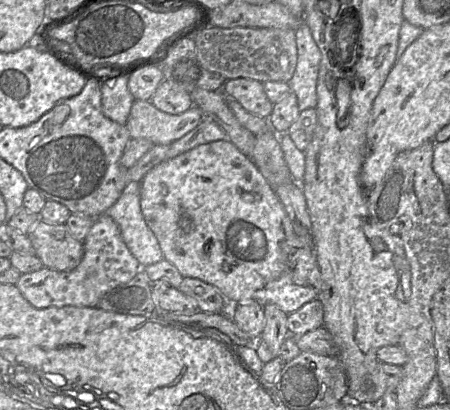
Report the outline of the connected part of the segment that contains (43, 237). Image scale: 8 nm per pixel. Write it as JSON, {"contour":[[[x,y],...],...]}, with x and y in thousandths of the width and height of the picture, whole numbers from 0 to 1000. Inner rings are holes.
{"contour":[[[89,537],[62,580],[96,651],[116,659],[158,661],[173,649],[187,620],[184,590],[158,573],[147,546]]]}

